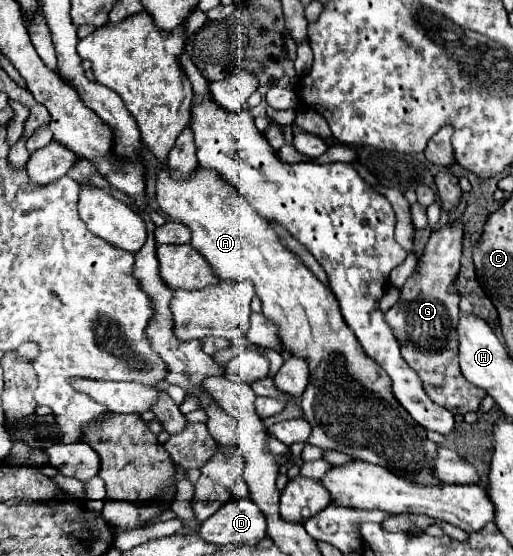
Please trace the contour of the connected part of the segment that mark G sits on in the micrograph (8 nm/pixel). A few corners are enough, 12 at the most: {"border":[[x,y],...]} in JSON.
{"border":[[462,228],[432,232],[384,316],[452,414],[486,392],[458,366]]}

